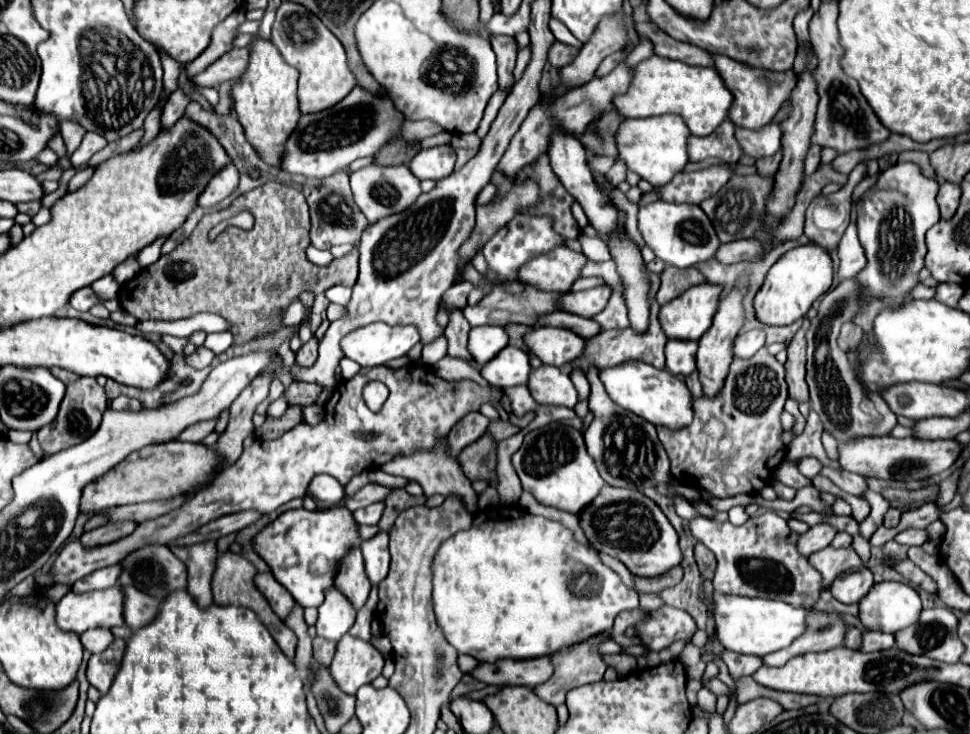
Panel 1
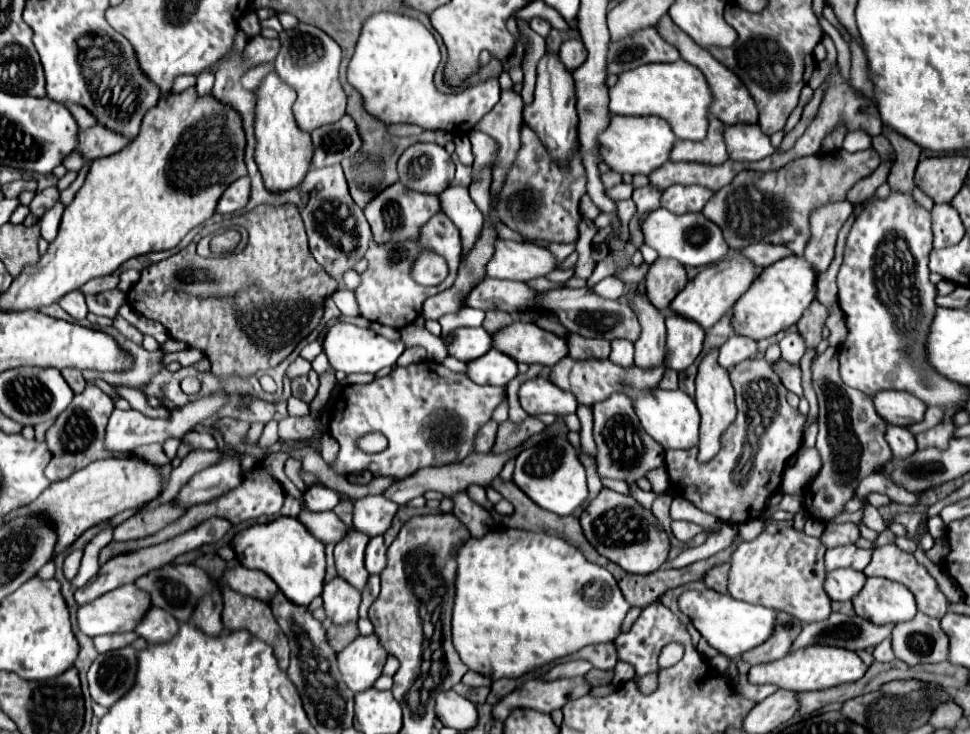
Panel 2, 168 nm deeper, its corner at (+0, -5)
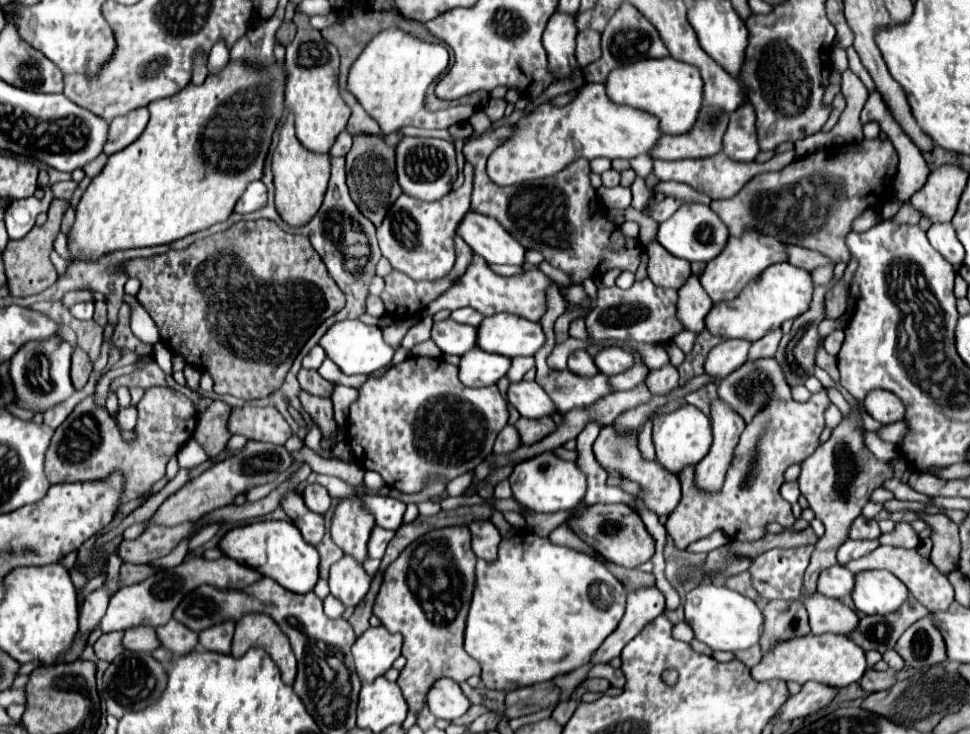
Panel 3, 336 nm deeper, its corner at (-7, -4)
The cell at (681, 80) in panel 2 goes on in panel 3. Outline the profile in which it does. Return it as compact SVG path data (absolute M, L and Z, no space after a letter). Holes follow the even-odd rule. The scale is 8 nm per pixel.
M673 57L643 59L627 67L613 69L605 81L605 93L613 103L637 107L659 119L659 127L667 135L681 135L691 129L703 101L703 81L697 67L681 63Z

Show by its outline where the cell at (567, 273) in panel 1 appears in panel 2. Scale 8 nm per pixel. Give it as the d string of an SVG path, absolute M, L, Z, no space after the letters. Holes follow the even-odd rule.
M498 238L496 252L492 256L492 262L488 262L486 276L500 278L500 280L528 282L550 274L558 266L560 260L546 248Z

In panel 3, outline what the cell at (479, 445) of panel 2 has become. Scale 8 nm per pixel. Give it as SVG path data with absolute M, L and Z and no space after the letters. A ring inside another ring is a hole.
M505 425L505 427L501 429L501 433L497 435L493 453L495 453L495 455L505 455L505 453L513 453L513 451L519 449L519 447L521 447L521 439L519 439L517 429L511 427L511 425Z

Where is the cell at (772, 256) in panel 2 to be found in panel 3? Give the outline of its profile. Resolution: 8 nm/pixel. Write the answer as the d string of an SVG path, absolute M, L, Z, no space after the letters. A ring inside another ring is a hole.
M791 245L789 249L789 263L795 265L795 267L801 267L805 271L813 271L817 267L823 267L823 265L831 265L833 261L825 255L821 255L819 251L811 251L811 249L805 249L805 247L797 247L797 245Z

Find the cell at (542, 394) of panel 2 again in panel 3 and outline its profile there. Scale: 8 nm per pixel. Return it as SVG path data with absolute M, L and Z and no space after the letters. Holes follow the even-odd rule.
M535 381L511 383L507 389L507 401L521 413L521 417L527 419L539 419L555 413L551 399L547 399L547 393Z

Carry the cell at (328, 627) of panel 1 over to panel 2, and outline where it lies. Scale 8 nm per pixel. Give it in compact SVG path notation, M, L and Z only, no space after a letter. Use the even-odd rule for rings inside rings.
M334 578L324 586L322 592L324 610L328 620L336 626L346 626L358 622L358 606L360 606L360 592L356 592L348 582L342 578Z

